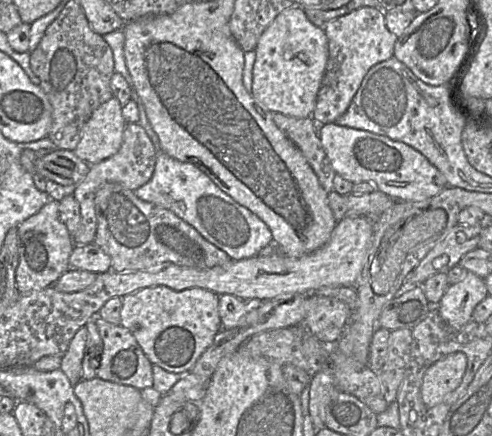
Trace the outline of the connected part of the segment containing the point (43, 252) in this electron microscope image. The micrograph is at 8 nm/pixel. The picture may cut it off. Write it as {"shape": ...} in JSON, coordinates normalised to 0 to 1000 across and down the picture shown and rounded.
{"shape":[[[104,456],[79,486],[35,521],[39,603],[30,633],[33,654],[43,677],[108,656],[124,631],[142,617],[140,592],[152,557],[126,507],[120,463]]]}

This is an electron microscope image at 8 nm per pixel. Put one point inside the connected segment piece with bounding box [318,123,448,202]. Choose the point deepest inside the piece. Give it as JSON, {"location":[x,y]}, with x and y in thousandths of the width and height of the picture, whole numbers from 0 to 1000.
{"location":[805,388]}

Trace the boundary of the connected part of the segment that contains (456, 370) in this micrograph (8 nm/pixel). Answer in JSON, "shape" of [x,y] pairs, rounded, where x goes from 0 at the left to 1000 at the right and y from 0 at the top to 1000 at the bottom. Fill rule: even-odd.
{"shape":[[[941,807],[913,812],[876,837],[864,853],[856,906],[868,931],[884,931],[937,878],[949,844]]]}

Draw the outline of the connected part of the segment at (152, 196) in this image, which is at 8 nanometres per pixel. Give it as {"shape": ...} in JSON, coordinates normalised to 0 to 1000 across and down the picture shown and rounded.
{"shape":[[[280,234],[283,284],[305,314],[317,346],[317,378],[307,411],[272,436],[274,447],[339,482],[394,521],[423,555],[455,576],[474,599],[508,592],[555,560],[545,518],[516,489],[453,440],[425,404],[392,374],[362,369],[325,342],[321,312],[311,300],[291,234]]]}

